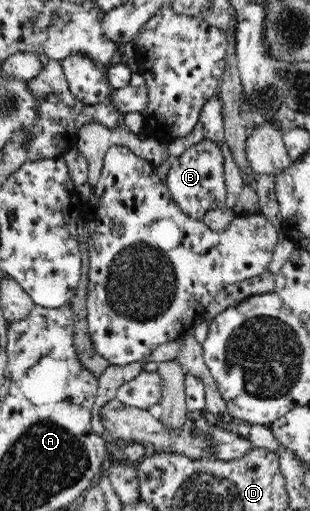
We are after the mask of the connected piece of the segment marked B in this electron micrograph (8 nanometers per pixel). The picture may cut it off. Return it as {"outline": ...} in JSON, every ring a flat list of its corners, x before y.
{"outline":[[208,137,201,139,179,158,172,159,164,182,179,209,193,219,203,220,207,211,225,206,227,188,224,178,224,156,220,145]]}

